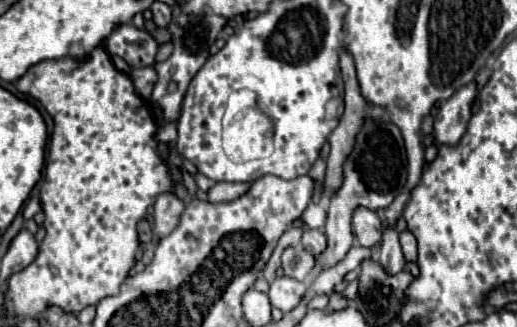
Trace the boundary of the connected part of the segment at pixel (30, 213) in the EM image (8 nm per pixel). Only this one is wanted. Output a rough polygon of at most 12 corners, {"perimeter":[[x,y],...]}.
{"perimeter":[[29,198],[22,211],[24,220],[40,210],[40,200]]}

